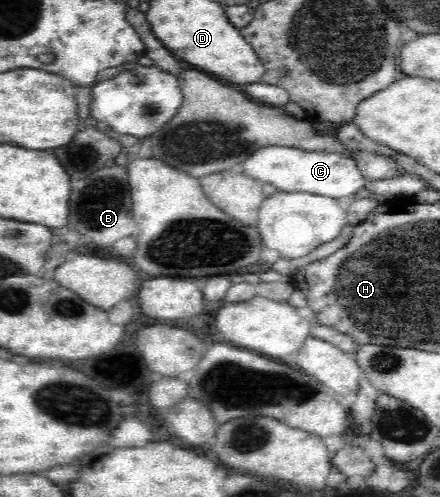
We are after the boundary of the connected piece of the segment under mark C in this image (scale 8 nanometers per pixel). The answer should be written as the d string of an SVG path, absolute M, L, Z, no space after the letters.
M276 146L258 150L256 158L248 158L244 164L244 173L262 182L274 184L280 190L314 193L328 198L338 199L354 196L368 182L359 171L356 161L340 151L307 151L296 147Z

